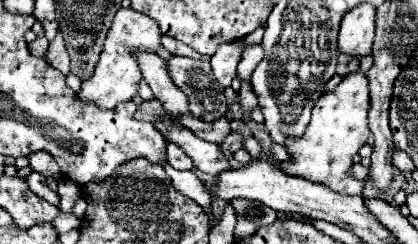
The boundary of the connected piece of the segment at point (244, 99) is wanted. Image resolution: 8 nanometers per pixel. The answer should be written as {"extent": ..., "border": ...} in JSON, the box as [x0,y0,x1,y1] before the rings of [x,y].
{"extent":[238,83,258,117],"border":[[[242,83],[240,91],[238,91],[238,103],[242,107],[242,115],[246,115],[246,117],[250,117],[250,113],[258,107],[256,93],[252,91],[252,85],[250,83]]]}

